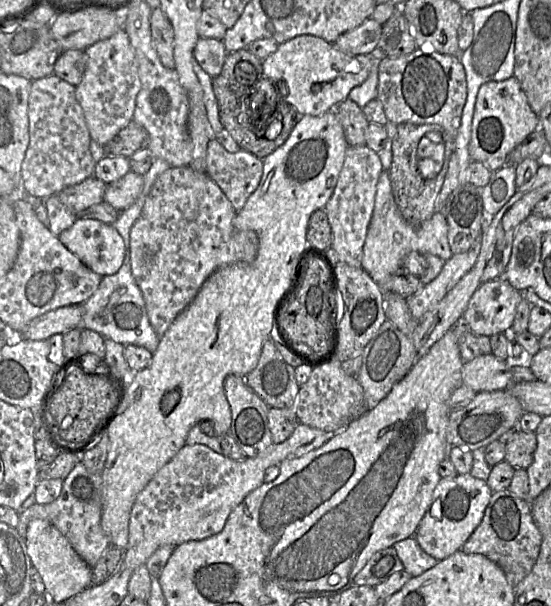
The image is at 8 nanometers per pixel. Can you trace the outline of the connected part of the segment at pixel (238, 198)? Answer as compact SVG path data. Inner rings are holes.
M211 138L207 147L206 173L238 212L260 183L263 161L243 149L228 152L216 138Z

